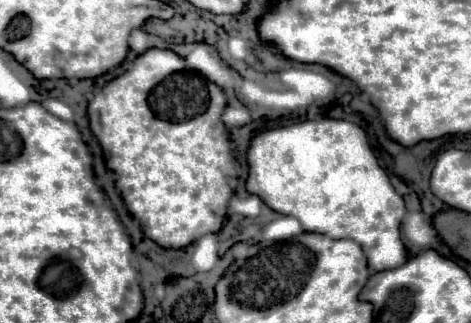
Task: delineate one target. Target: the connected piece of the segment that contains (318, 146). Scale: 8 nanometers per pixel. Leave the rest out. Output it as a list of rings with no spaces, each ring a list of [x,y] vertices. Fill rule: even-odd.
[[[316,118],[262,132],[252,138],[248,162],[248,192],[260,196],[276,212],[298,218],[306,232],[356,240],[366,250],[372,270],[390,270],[408,260],[400,238],[400,220],[406,214],[404,198],[380,168],[368,136],[358,124]]]

